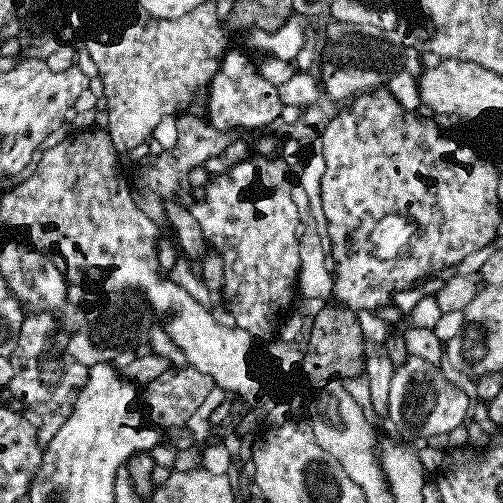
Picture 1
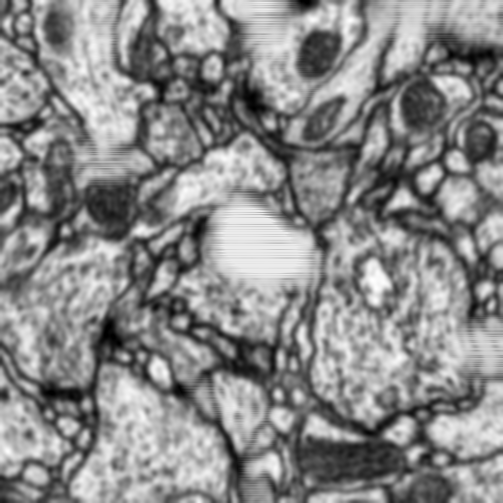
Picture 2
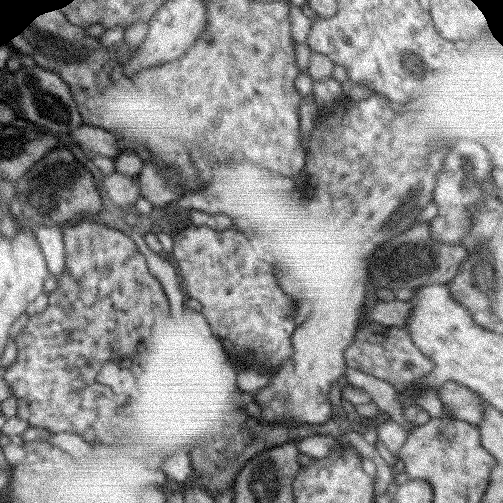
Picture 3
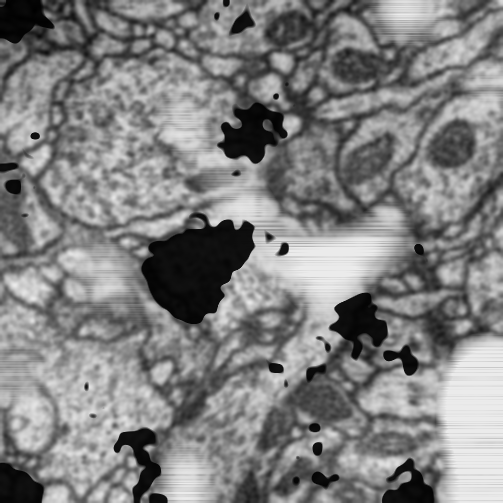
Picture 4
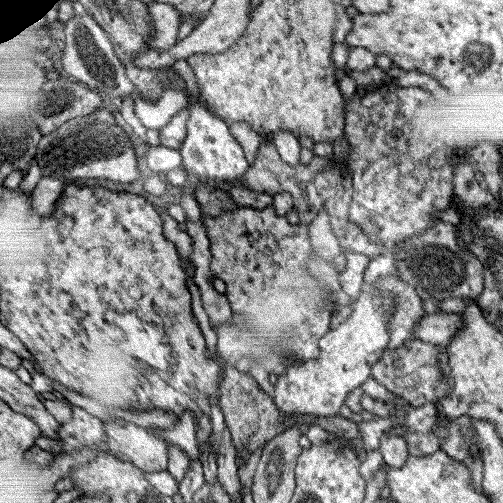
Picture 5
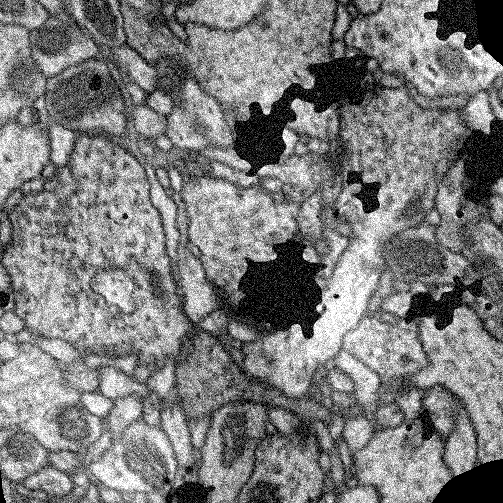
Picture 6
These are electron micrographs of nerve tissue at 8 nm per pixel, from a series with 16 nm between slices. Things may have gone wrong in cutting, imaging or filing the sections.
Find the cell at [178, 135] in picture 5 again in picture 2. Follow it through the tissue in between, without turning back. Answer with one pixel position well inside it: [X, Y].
[266, 436]

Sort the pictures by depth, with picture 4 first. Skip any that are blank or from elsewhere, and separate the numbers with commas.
4, 3, 6, 1, 2, 5

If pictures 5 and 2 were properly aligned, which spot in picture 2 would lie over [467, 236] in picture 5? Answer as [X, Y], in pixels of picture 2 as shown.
[67, 207]

